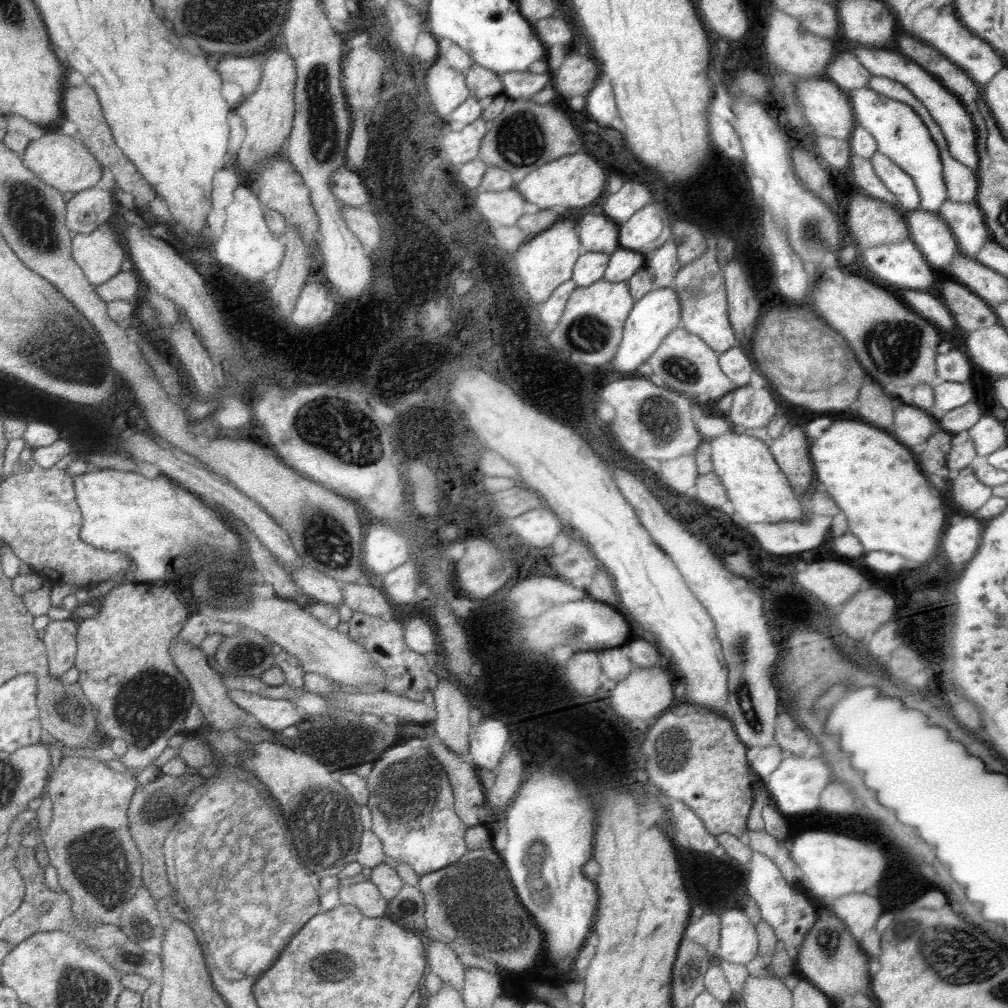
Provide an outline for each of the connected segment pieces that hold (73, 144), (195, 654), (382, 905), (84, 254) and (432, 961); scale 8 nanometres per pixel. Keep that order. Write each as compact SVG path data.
M57 130L45 132L39 140L29 142L29 146L25 148L25 152L21 154L23 166L27 170L31 170L33 174L37 174L47 186L57 188L61 194L65 192L81 192L81 190L89 190L93 188L99 178L101 178L101 166L97 164L97 158L83 146L83 142L75 136L65 136Z
M173 642L169 644L169 652L173 656L173 664L183 672L183 676L189 680L189 686L193 690L193 700L195 704L201 708L205 720L219 732L227 732L233 726L239 724L247 724L247 726L259 726L257 720L253 720L247 712L243 712L239 706L235 706L235 702L231 698L227 698L227 688L221 680L221 674L217 674L215 670L211 670L207 666L207 654L199 652L199 648L191 648L183 642Z
M357 882L349 886L339 886L339 904L355 906L365 918L383 918L387 904L381 898L381 892L371 882Z
M105 222L91 234L75 234L71 240L71 256L95 288L119 274L121 262L127 260L127 250L119 246L117 238L121 236L113 222Z
M431 942L429 946L425 944L427 968L429 968L429 974L435 974L445 986L451 986L455 992L461 994L465 986L463 964L457 958L457 954L451 950L451 944L445 944L445 946L439 942Z

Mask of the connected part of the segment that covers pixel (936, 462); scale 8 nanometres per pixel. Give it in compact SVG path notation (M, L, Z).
M937 430L935 434L931 434L925 442L925 450L921 454L917 454L917 462L921 464L921 472L925 476L931 476L931 474L937 474L937 476L953 476L951 470L947 468L947 456L949 456L949 450L953 448L955 444L955 434L951 432L943 432L943 430Z

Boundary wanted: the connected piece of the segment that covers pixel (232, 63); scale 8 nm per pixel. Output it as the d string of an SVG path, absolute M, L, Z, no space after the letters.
M225 58L217 62L215 70L223 82L239 84L243 90L243 98L249 98L261 82L263 60L257 62L253 58Z

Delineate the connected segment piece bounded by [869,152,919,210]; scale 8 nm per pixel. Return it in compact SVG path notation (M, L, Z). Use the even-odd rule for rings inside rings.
M873 152L869 156L875 174L879 176L879 180L885 184L885 188L895 194L895 200L907 208L907 210L919 210L919 192L915 188L915 182L911 180L911 176L907 176L893 160L889 160L887 156Z

